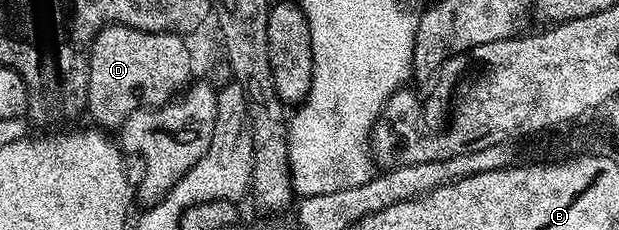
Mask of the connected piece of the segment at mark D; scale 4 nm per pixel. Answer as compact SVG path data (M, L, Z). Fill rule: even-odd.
M118 23L108 25L93 38L86 56L86 71L86 112L104 130L119 129L124 119L140 108L161 108L168 101L177 99L194 80L183 35L147 32Z

